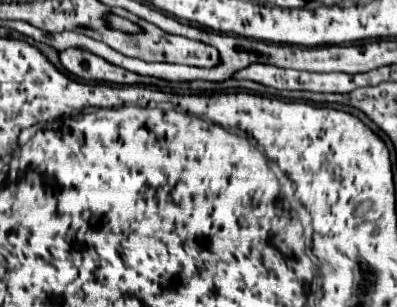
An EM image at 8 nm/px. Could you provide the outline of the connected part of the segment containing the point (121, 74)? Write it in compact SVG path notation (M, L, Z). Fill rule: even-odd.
M70 47L60 53L60 61L66 71L72 75L80 77L82 81L94 81L94 83L120 83L120 85L156 85L156 77L148 75L138 75L132 71L126 71L118 65L108 65L102 57L96 57L94 53L80 49L80 47Z

